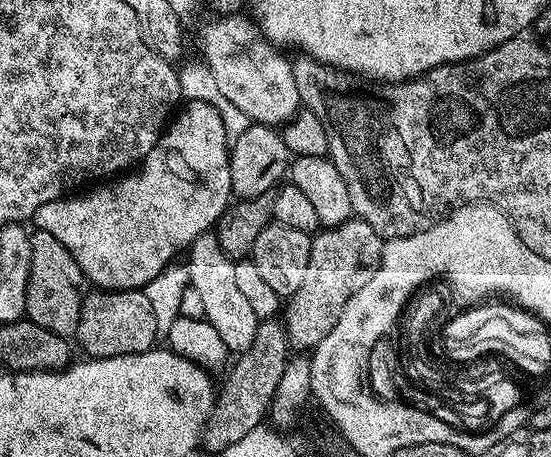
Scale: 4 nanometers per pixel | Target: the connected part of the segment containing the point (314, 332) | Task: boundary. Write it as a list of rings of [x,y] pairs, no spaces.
[[[351,217],[334,227],[318,230],[311,238],[311,261],[307,261],[307,274],[303,285],[295,294],[288,296],[283,311],[285,338],[290,348],[301,353],[312,352],[323,337],[335,329],[339,317],[343,317],[347,301],[359,293],[375,277],[376,267],[381,261],[383,240],[367,221]]]

